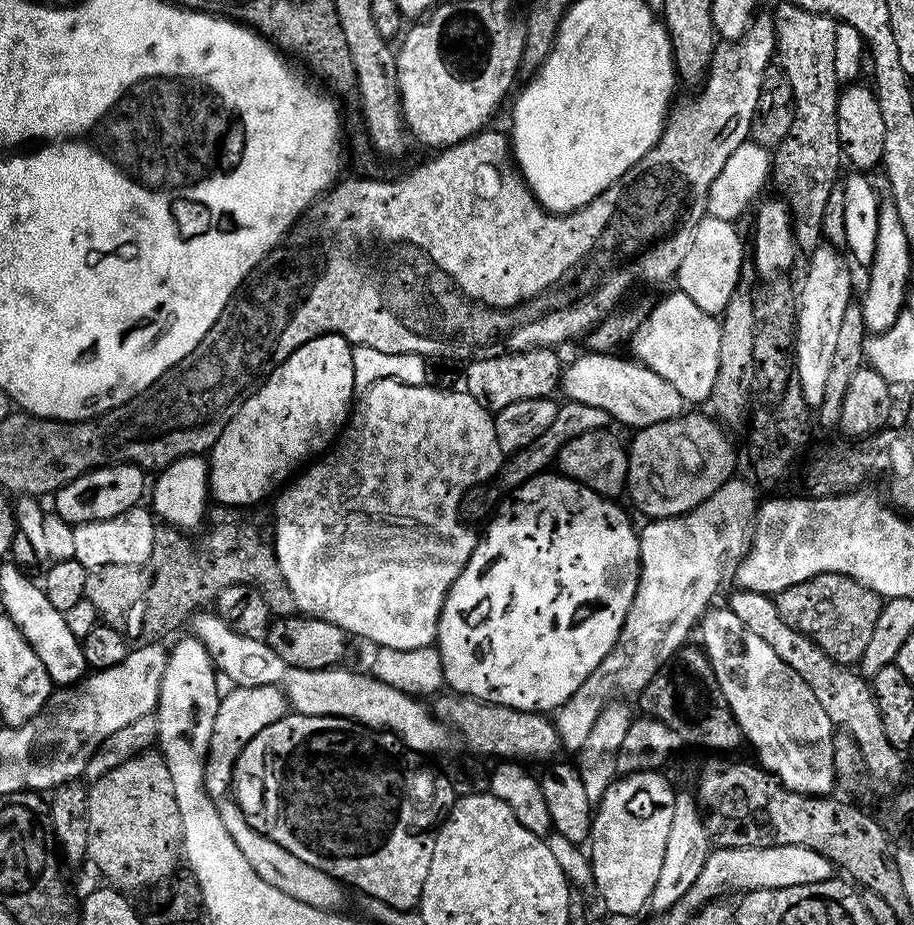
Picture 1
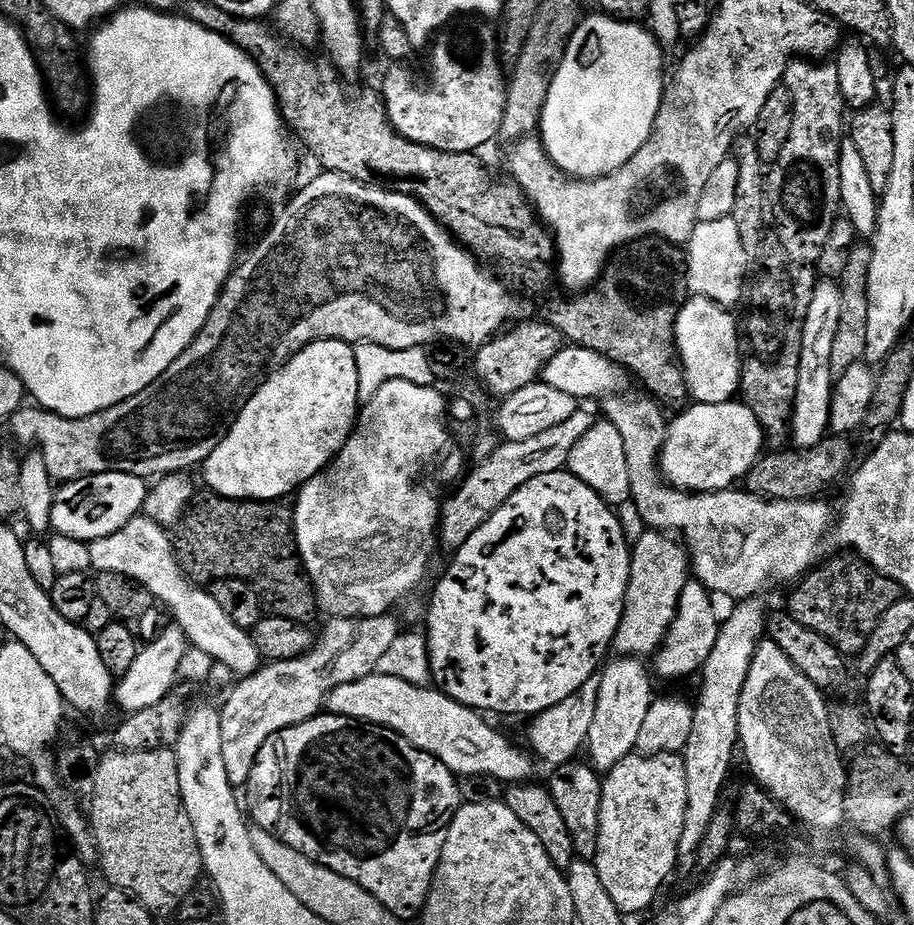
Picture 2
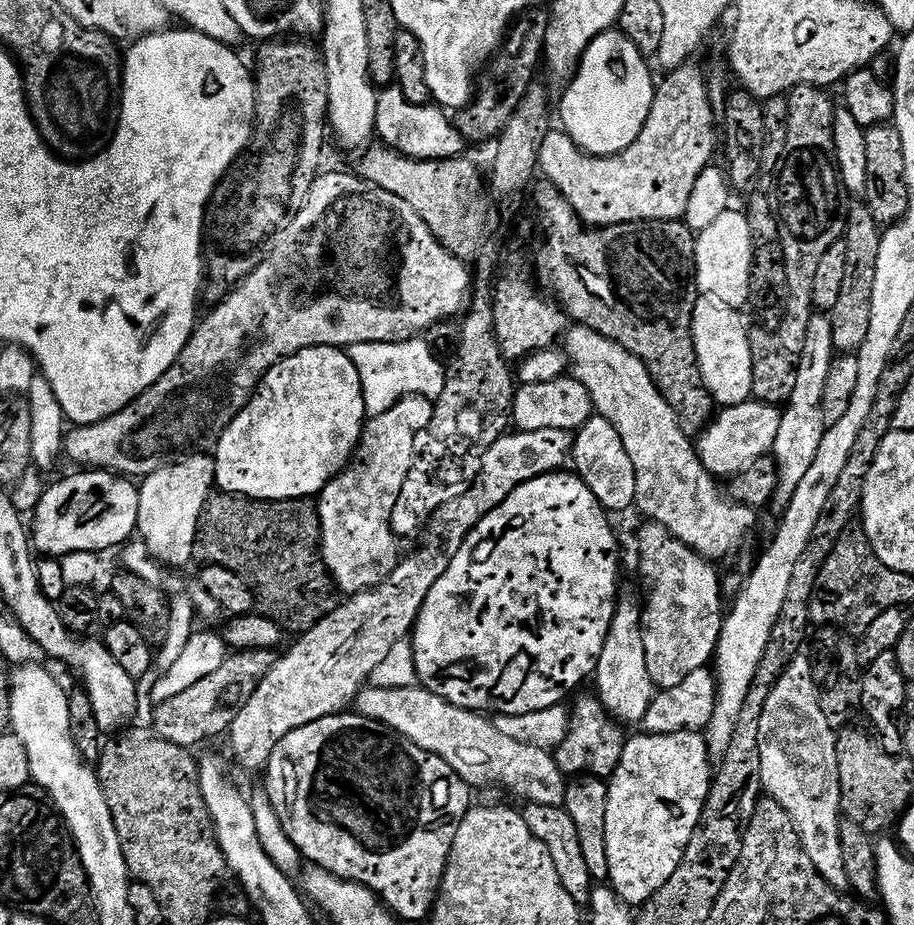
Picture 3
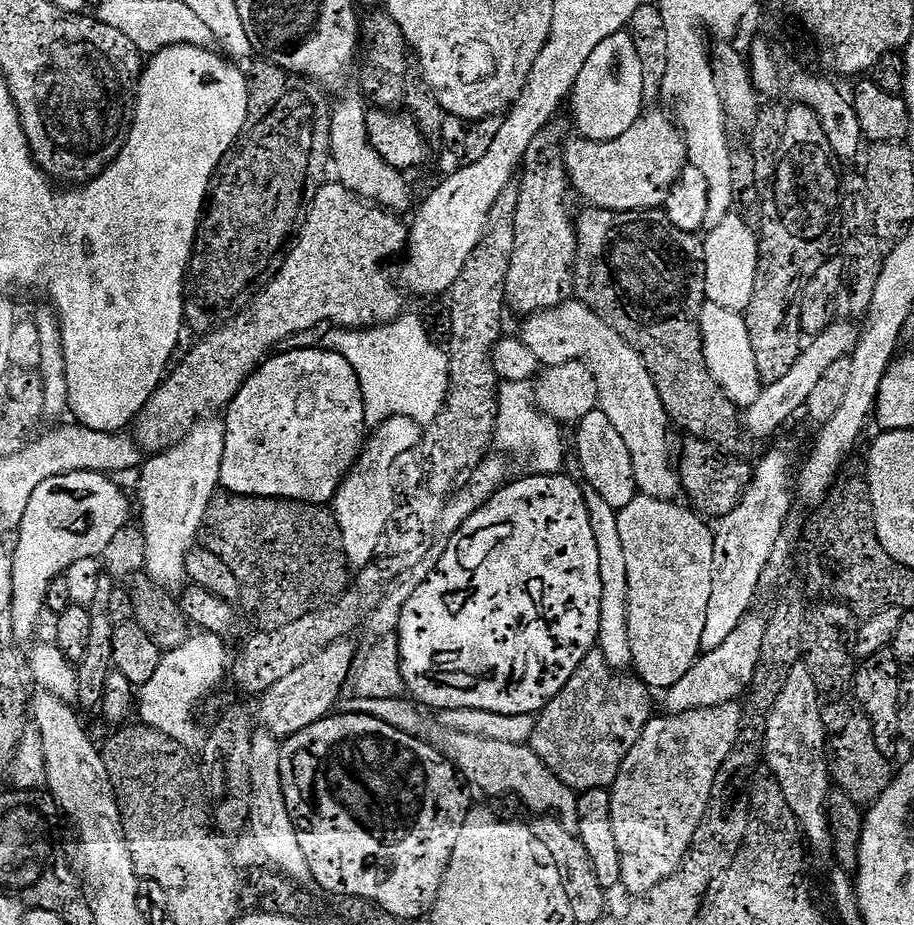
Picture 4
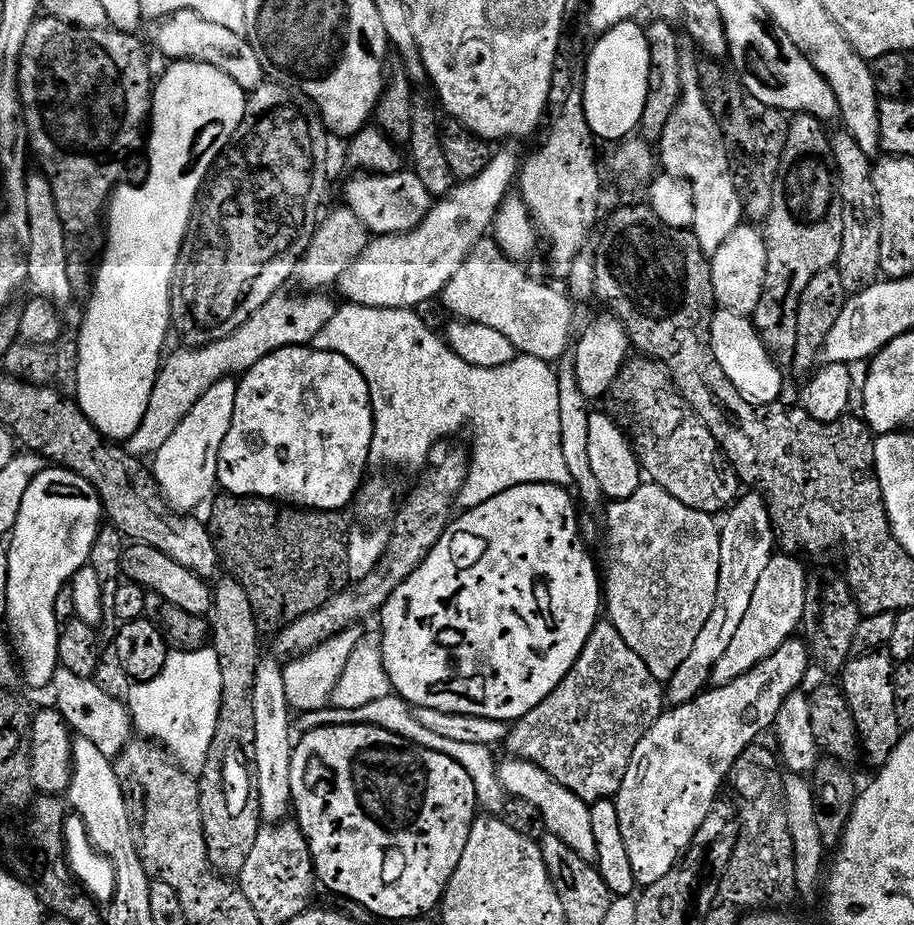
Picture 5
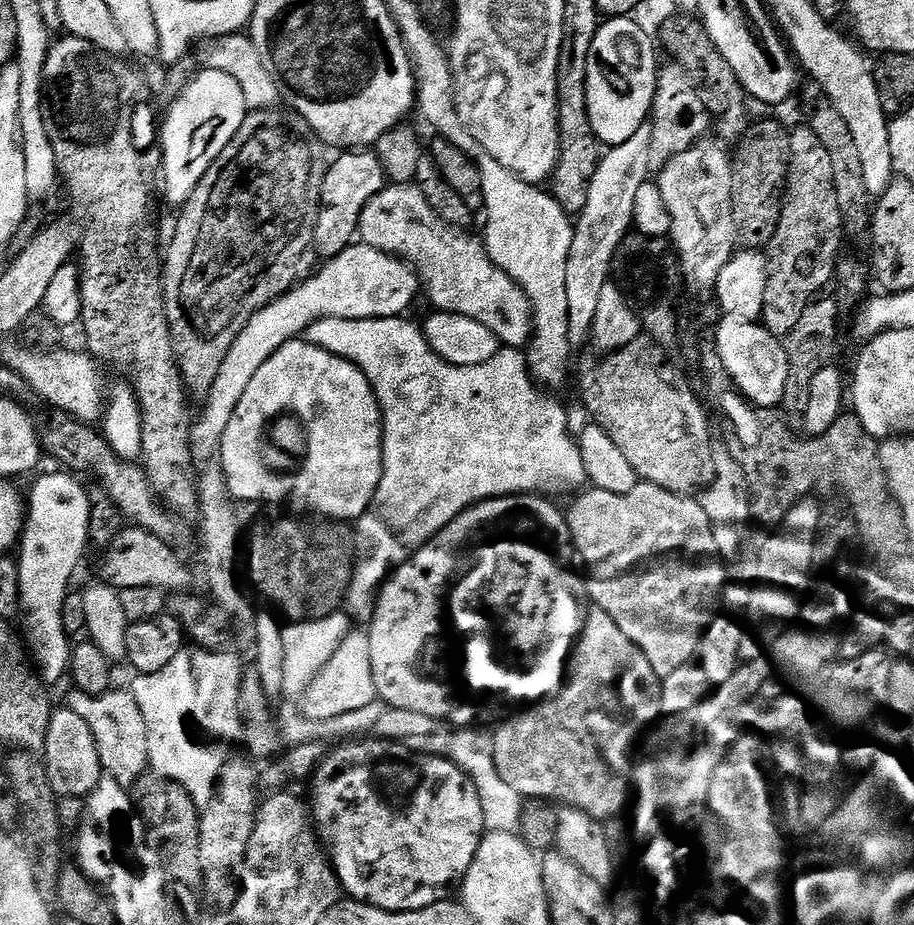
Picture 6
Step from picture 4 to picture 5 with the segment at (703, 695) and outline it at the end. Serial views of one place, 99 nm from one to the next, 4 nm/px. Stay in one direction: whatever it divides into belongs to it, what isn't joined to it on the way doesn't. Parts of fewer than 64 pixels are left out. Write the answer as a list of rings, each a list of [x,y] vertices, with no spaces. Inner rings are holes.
[[[773,555],[772,561],[766,566],[762,578],[758,578],[758,586],[754,590],[754,598],[750,598],[750,610],[746,610],[746,618],[738,626],[738,634],[734,634],[734,642],[730,642],[730,650],[718,662],[712,671],[711,683],[719,686],[729,684],[738,678],[742,678],[754,666],[758,666],[760,660],[765,660],[770,654],[774,654],[785,642],[797,635],[804,619],[804,607],[806,606],[806,594],[808,593],[809,573],[792,556]]]

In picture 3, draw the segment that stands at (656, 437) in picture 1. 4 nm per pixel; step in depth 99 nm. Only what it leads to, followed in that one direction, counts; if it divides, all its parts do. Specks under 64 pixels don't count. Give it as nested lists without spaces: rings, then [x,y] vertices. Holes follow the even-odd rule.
[[[755,398],[745,404],[733,408],[724,408],[720,413],[699,433],[698,455],[704,469],[717,478],[731,478],[756,463],[761,456],[769,455],[774,446],[774,438],[778,438],[778,422],[781,409],[772,402],[761,402]]]

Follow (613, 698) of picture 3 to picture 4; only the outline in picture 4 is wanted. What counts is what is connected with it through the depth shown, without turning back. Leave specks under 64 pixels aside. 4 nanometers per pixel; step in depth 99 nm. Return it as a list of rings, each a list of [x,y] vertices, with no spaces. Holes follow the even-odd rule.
[[[584,488],[586,510],[590,514],[590,526],[594,530],[594,542],[598,546],[598,574],[602,574],[602,602],[600,603],[600,639],[598,650],[608,663],[617,670],[632,668],[630,650],[630,622],[628,603],[630,602],[630,582],[626,571],[626,553],[622,547],[622,533],[618,530],[618,509],[602,499],[598,490]]]

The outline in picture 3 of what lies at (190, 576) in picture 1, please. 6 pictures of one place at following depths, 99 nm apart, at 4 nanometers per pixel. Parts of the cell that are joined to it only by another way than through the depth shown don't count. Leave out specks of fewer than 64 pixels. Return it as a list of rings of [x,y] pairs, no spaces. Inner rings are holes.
[[[213,491],[198,522],[195,555],[201,556],[204,564],[217,564],[226,566],[226,570],[234,570],[234,574],[246,582],[255,611],[273,620],[285,633],[310,631],[337,606],[338,596],[332,575],[321,555],[320,513],[317,505],[307,499],[253,500],[232,492]]]

